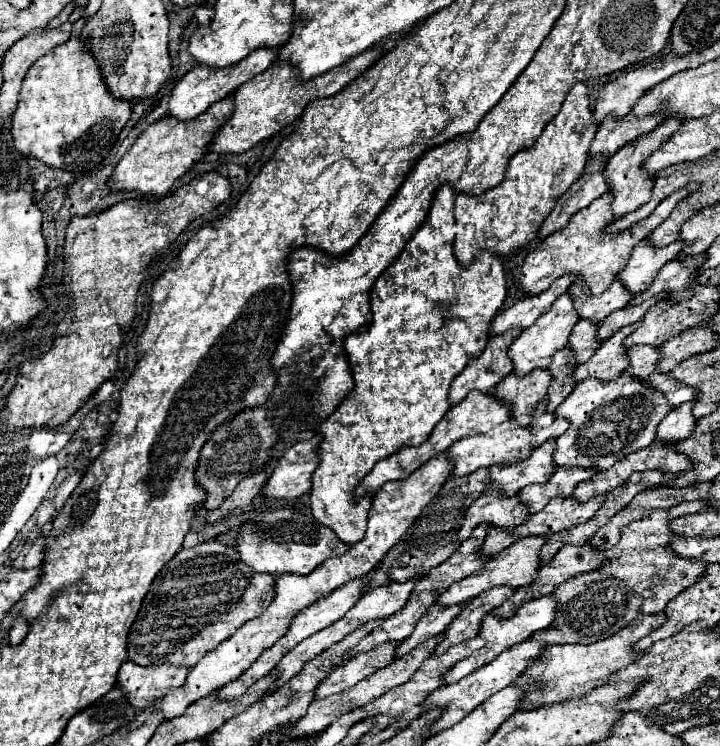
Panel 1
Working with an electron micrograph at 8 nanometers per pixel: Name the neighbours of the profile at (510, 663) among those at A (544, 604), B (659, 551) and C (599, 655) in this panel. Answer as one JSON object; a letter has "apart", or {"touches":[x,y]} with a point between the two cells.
{"A":{"touches":[488,662]},"B":{"touches":[540,641]},"C":{"touches":[529,665]}}

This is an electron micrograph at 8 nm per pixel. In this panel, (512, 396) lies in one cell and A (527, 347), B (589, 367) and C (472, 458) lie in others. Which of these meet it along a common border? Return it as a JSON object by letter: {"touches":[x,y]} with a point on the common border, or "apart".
{"A":{"touches":[529,371]},"B":"apart","C":{"touches":[520,423]}}

